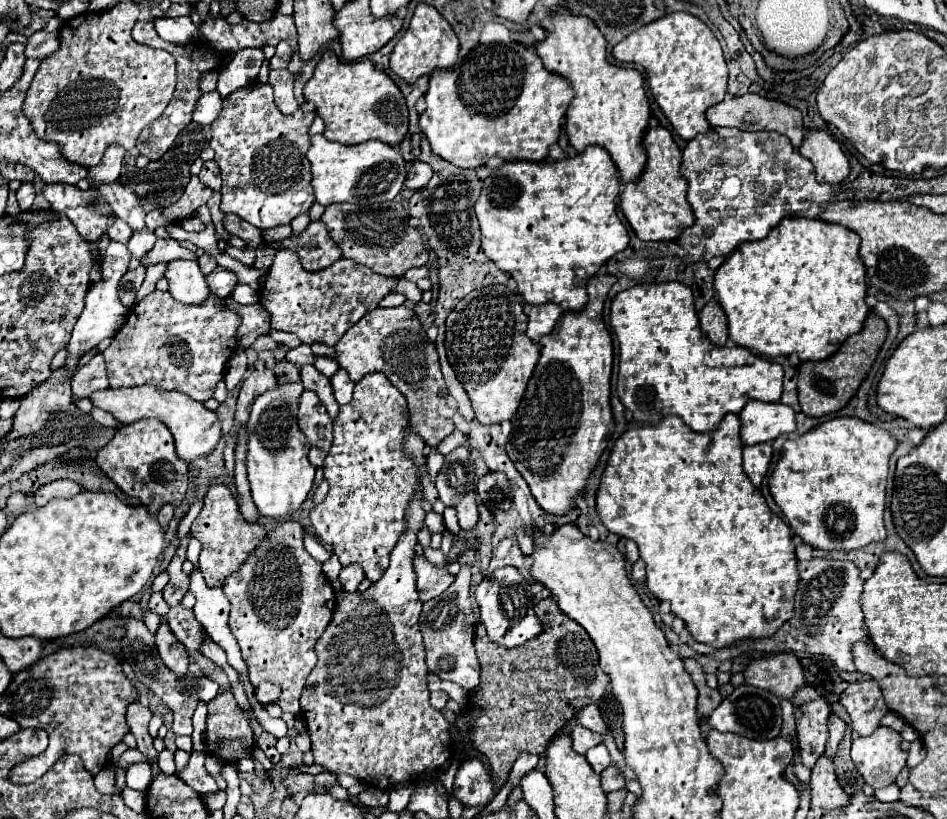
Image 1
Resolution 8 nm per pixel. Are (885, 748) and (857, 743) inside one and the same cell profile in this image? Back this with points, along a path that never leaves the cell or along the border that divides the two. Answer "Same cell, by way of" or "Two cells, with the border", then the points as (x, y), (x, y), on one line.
Same cell, by way of (871, 748)

